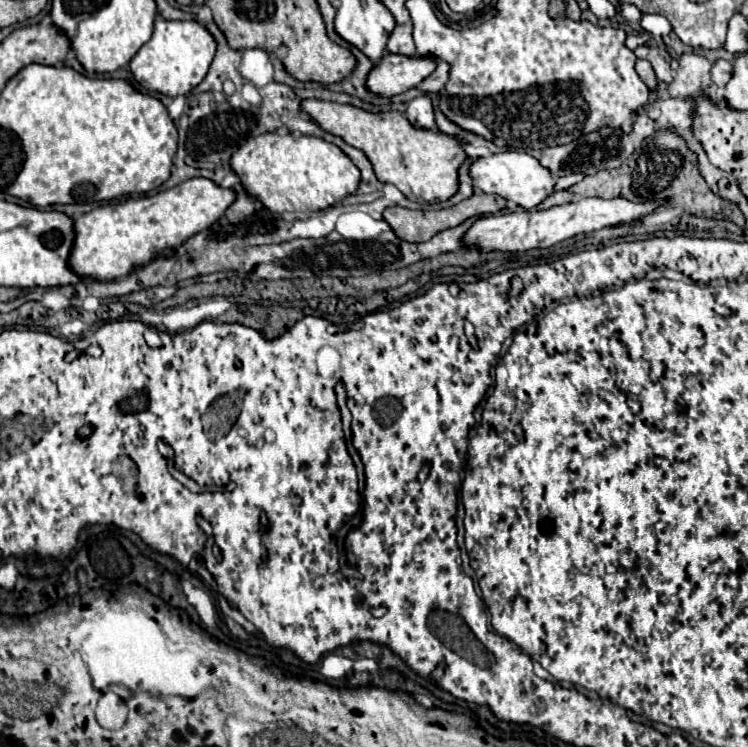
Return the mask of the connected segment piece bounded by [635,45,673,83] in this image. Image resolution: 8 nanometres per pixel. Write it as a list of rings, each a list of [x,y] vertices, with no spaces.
[[[641,45],[641,47],[635,49],[635,55],[637,55],[639,59],[647,59],[647,61],[653,65],[655,75],[657,75],[659,81],[665,81],[665,83],[671,83],[671,81],[673,81],[673,77],[671,77],[671,67],[669,67],[671,55],[669,55],[667,49]]]

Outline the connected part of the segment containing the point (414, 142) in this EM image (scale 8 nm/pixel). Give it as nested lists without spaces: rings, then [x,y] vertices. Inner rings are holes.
[[[321,99],[301,101],[301,109],[311,115],[325,131],[343,137],[349,145],[365,151],[373,163],[375,175],[383,183],[393,183],[407,199],[435,203],[451,199],[459,191],[459,167],[465,163],[465,141],[433,129],[413,129],[409,119],[399,111],[371,113],[355,105],[331,103]]]

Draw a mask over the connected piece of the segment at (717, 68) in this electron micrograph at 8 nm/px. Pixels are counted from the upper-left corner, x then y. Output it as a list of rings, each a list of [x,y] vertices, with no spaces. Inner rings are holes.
[[[717,59],[711,67],[711,79],[717,87],[723,87],[731,77],[731,63],[725,59]]]

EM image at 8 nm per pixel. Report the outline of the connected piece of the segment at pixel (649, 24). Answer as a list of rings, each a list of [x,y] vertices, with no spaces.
[[[643,15],[641,17],[641,27],[651,33],[653,37],[661,37],[661,35],[667,35],[671,31],[671,25],[665,17],[661,15]]]

